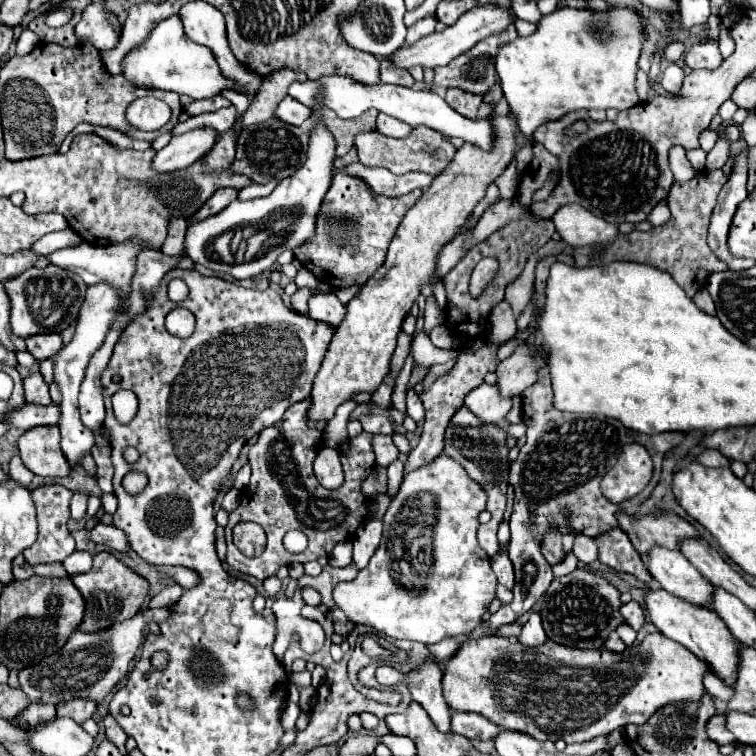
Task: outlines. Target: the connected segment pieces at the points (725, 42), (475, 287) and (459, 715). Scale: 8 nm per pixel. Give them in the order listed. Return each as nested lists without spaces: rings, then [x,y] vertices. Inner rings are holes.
[[[721,23],[721,31],[718,38],[719,50],[723,58],[729,57],[735,50],[735,43],[729,35],[729,31],[723,23]]]
[[[483,258],[471,274],[471,284],[469,284],[471,296],[475,296],[475,298],[481,296],[483,290],[493,282],[495,274],[497,274],[497,260],[495,258]]]
[[[453,712],[453,720],[451,720],[451,728],[453,732],[469,738],[469,740],[495,740],[495,736],[501,732],[501,728],[497,728],[495,724],[491,724],[489,720],[485,720],[483,716],[477,716],[473,712]]]

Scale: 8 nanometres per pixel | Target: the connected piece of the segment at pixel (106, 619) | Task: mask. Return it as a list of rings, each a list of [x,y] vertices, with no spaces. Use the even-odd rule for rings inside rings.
[[[109,552],[95,554],[91,570],[85,572],[85,574],[71,576],[71,580],[73,580],[75,588],[81,592],[83,600],[85,600],[85,616],[79,624],[81,632],[107,630],[117,622],[133,618],[139,612],[139,608],[141,608],[141,604],[147,596],[147,588],[149,588],[149,584],[139,574],[129,570],[125,564],[121,564]]]

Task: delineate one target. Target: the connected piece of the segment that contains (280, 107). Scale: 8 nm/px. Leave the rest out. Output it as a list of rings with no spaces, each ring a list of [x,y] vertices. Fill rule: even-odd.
[[[285,96],[285,98],[277,104],[277,108],[275,108],[275,112],[273,112],[273,116],[275,116],[277,120],[281,120],[281,122],[285,122],[285,124],[293,124],[293,126],[301,126],[311,114],[313,114],[313,112],[311,112],[309,106],[293,100],[291,96]]]

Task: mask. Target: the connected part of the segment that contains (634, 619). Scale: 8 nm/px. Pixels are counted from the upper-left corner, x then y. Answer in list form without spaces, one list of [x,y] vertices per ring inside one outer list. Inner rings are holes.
[[[631,600],[631,602],[623,604],[623,606],[621,606],[621,614],[623,614],[623,618],[627,620],[627,624],[629,624],[629,626],[633,626],[635,630],[639,630],[639,628],[643,626],[645,610],[643,610],[635,600]]]

